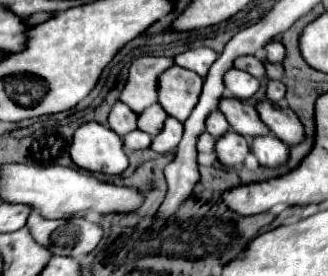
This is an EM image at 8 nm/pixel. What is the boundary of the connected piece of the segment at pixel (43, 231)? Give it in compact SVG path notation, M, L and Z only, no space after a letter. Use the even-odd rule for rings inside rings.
M31 212L25 224L33 240L53 254L83 258L87 256L97 242L101 240L101 226L85 218L67 218L67 220L47 220L37 212Z

